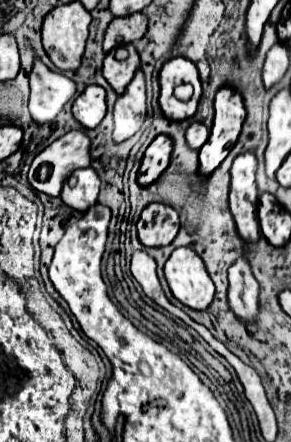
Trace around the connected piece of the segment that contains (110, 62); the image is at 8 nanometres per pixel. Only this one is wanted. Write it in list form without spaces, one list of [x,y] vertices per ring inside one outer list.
[[[126,45],[128,59],[118,61],[114,57],[114,51],[110,51],[104,59],[104,79],[110,83],[110,87],[116,91],[116,95],[122,95],[126,85],[132,81],[134,73],[140,67],[140,57],[134,49],[134,45]]]

